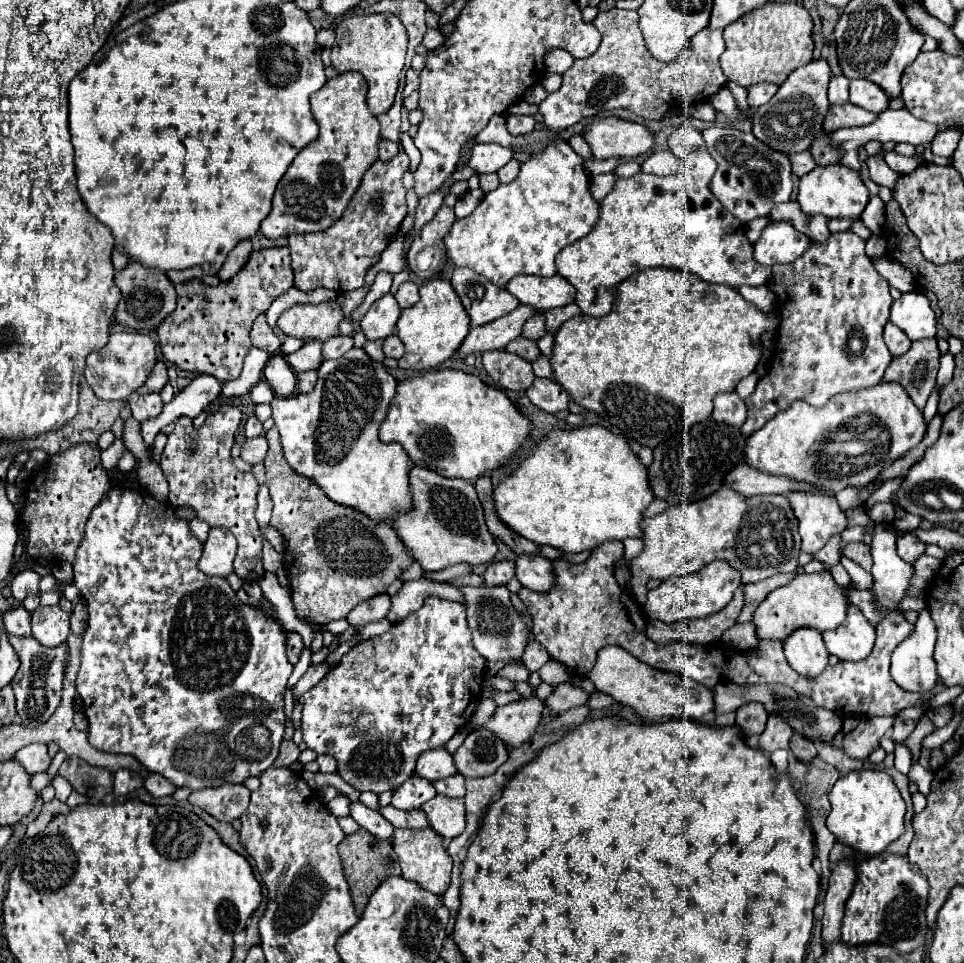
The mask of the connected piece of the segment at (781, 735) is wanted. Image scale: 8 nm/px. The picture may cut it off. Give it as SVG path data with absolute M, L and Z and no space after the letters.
M770 716L766 730L760 734L760 748L766 754L772 754L778 748L788 750L788 740L792 734L794 734L794 728L790 728L790 724L782 720L782 716Z

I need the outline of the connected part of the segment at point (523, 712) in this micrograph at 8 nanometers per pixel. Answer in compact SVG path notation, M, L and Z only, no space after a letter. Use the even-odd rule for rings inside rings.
M538 696L520 698L516 702L498 706L494 718L490 718L484 728L494 732L508 746L520 746L536 732L542 718L544 702Z

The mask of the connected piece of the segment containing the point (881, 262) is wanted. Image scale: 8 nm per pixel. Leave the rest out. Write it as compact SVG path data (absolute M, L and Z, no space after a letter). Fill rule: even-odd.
M878 256L878 258L872 258L872 264L874 268L890 282L890 286L898 288L900 292L908 292L908 290L914 290L914 284L912 284L912 274L904 268L904 266L898 266L896 262L892 262L890 258L886 256Z

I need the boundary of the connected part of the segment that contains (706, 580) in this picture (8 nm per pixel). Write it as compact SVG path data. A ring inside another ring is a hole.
M714 560L706 568L688 574L688 576L672 576L660 582L658 588L648 590L648 600L646 600L646 616L654 620L662 620L666 624L672 622L682 622L682 620L694 620L694 618L704 618L710 616L718 610L722 610L734 596L734 592L742 588L740 572L736 568L730 568L726 560Z

